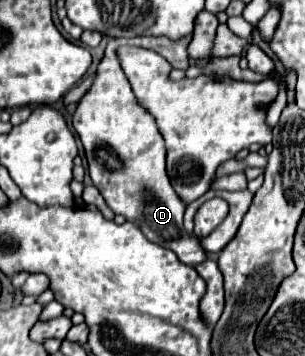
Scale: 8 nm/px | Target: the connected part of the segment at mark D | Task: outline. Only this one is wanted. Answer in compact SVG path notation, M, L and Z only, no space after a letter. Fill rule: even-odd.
M143 38L109 40L105 56L97 68L97 78L91 90L79 100L73 114L73 128L85 146L89 176L115 214L123 214L129 222L137 224L151 242L173 250L183 264L197 266L207 260L207 252L201 246L201 238L183 228L187 204L177 196L169 182L163 136L159 134L153 116L139 106L131 84L127 82L117 56L119 46L143 46ZM109 62L117 62L117 68Z

